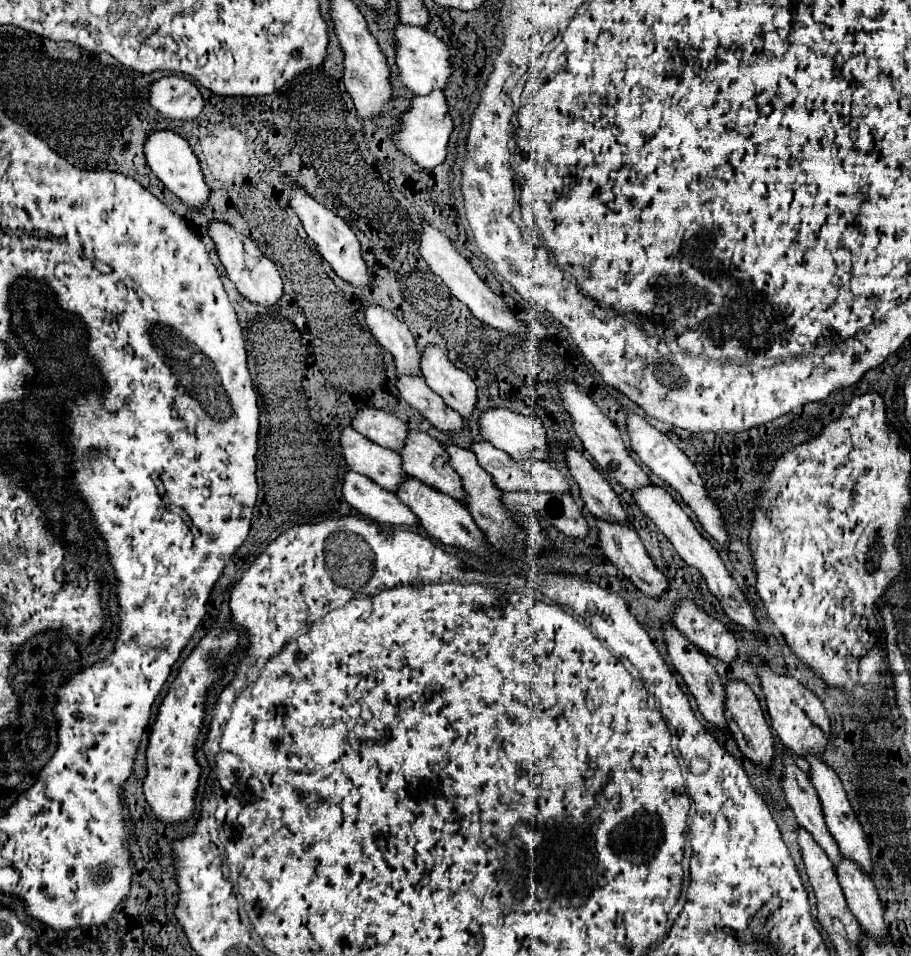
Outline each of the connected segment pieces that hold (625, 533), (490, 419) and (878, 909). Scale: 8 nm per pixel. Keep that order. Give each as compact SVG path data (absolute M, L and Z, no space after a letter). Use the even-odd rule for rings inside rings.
M594 518L596 526L598 526L598 540L600 540L600 548L604 552L604 556L618 568L622 570L638 590L650 594L650 596L660 596L666 588L668 588L668 580L662 576L662 572L654 566L652 558L646 554L644 544L640 540L640 536L636 534L634 526L630 524L620 524L620 522L610 522L610 520L600 520Z
M488 408L478 418L478 430L480 430L482 440L486 440L492 446L504 450L514 460L528 460L528 458L546 460L546 454L548 454L546 430L544 430L542 422L538 422L538 420L526 418L526 416L522 416L518 412L512 412L508 408Z
M842 858L834 870L844 890L848 908L862 924L862 928L872 932L872 936L886 936L888 930L882 920L882 904L872 884L872 878L862 870L858 862L848 858Z

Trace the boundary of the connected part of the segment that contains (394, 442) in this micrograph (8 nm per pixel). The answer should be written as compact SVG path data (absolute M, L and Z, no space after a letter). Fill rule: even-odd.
M362 406L352 418L352 428L370 438L372 442L396 450L402 446L408 426L398 420L392 412L376 410L372 406Z

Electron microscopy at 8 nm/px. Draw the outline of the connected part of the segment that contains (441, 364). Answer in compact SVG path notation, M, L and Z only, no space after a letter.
M428 344L420 352L420 370L426 384L438 392L450 408L460 412L462 418L472 414L476 404L476 386L472 378L458 370L438 346Z

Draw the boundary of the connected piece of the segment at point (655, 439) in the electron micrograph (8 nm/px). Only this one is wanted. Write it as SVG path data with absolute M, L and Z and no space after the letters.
M622 408L622 410L626 414L626 430L628 430L628 438L630 438L632 450L638 454L642 464L646 464L656 476L660 476L666 484L670 484L682 496L682 500L694 510L694 514L698 516L698 520L704 526L704 530L724 546L728 542L724 520L722 520L720 510L716 508L716 504L706 496L706 490L704 490L702 478L698 476L696 466L688 460L688 456L664 432L660 432L658 428L648 424L646 418L642 418L636 412L630 412L626 408Z

